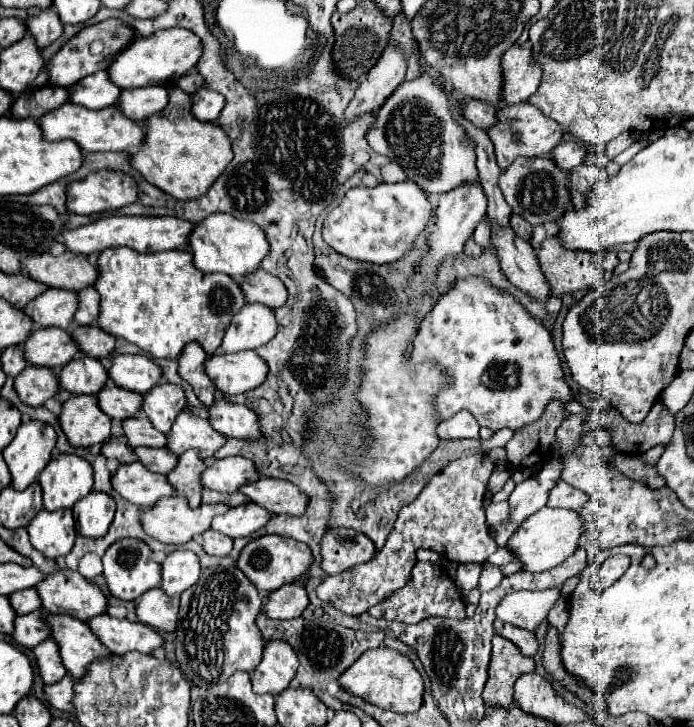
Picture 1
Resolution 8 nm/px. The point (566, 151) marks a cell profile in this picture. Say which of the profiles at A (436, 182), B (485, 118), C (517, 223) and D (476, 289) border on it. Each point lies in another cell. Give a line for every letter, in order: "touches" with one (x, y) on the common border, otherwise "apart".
A: apart
B: apart
C: apart
D: apart

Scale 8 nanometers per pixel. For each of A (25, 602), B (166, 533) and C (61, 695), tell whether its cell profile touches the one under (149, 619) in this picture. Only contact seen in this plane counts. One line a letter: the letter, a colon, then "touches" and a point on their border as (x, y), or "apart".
A: apart
B: apart
C: apart

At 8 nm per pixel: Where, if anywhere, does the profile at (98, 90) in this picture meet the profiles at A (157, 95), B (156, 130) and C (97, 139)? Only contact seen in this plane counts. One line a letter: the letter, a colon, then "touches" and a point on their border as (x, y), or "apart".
A: touches (119, 96)
B: apart
C: touches (90, 107)

